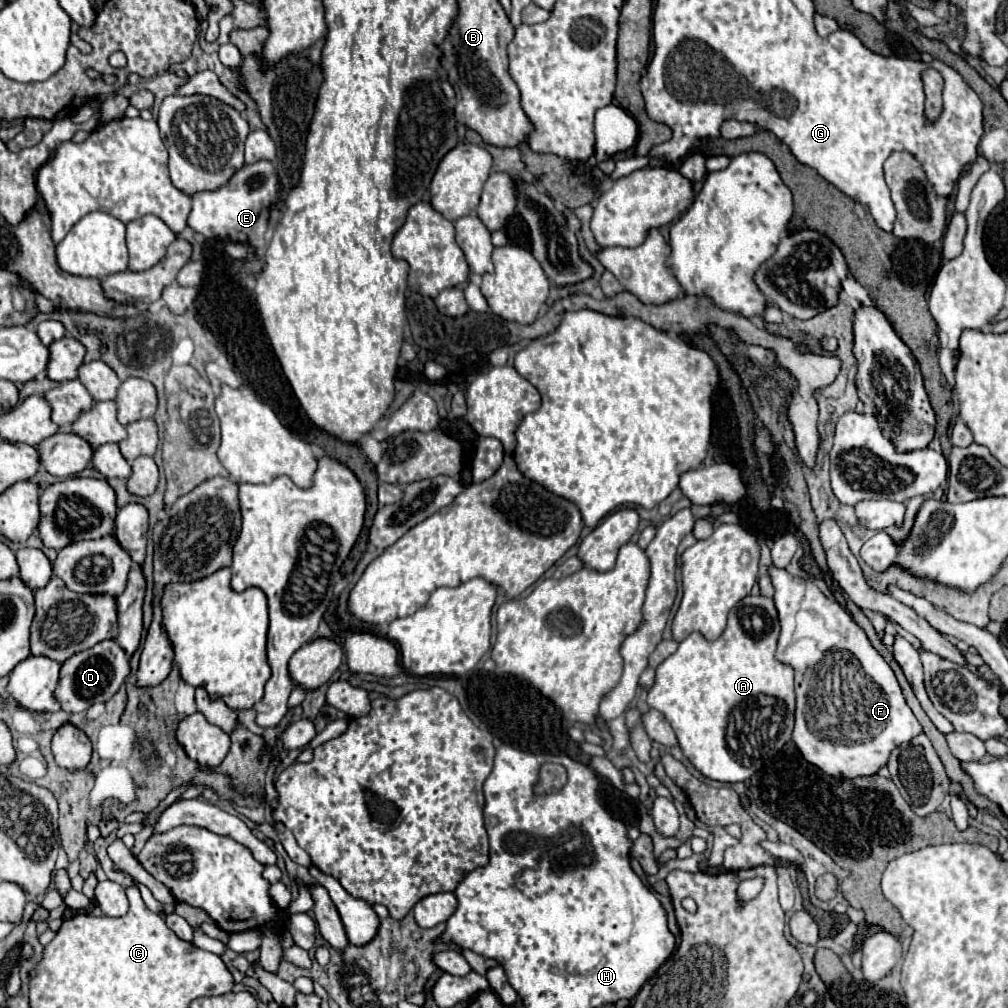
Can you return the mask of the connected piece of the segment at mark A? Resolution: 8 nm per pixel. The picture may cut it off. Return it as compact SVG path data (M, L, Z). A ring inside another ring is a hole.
M747 595L731 609L727 627L719 639L707 641L701 633L691 633L679 643L679 649L657 667L655 685L647 695L647 703L665 715L687 759L709 779L723 783L747 781L769 759L773 759L773 755L777 755L787 741L791 741L795 713L795 671L775 659L777 637L779 619L773 599L763 595Z

